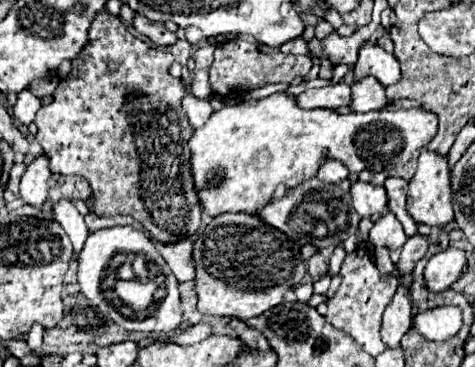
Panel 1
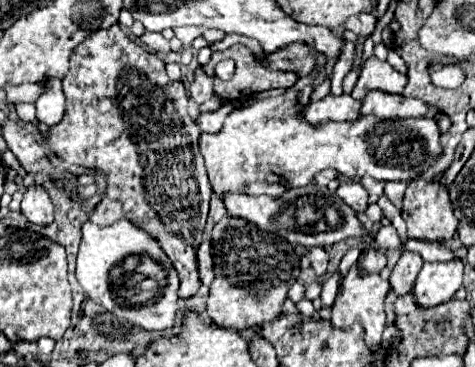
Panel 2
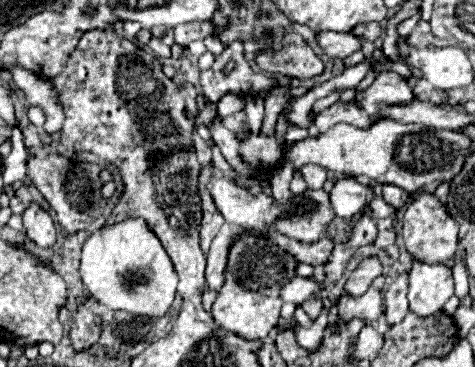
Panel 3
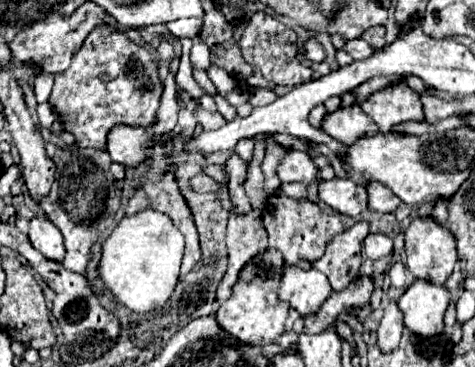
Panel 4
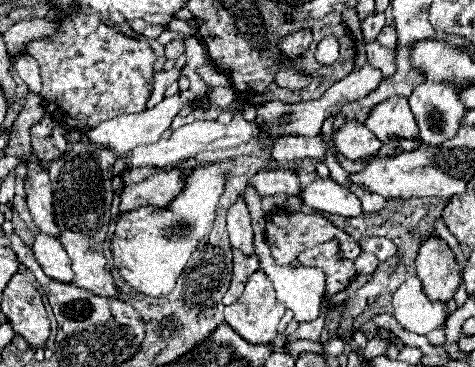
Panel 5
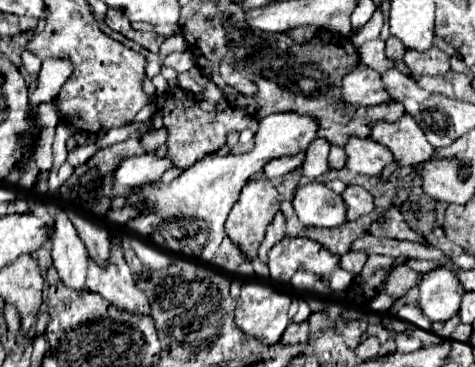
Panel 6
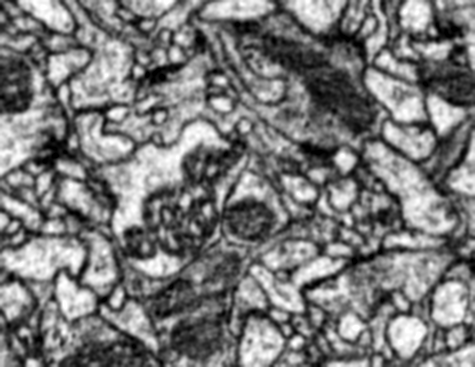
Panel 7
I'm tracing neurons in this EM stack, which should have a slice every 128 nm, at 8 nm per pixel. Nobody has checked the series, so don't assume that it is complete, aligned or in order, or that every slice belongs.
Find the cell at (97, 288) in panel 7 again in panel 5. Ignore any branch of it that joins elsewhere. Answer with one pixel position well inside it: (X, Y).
(40, 190)

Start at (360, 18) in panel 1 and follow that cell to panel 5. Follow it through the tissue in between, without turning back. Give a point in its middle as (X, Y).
(389, 37)

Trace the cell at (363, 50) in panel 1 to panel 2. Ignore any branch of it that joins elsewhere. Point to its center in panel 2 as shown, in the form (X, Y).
(376, 75)

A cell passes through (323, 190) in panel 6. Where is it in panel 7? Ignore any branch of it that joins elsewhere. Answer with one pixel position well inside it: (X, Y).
(304, 193)

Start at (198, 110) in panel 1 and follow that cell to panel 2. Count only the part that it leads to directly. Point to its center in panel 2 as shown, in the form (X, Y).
(211, 122)

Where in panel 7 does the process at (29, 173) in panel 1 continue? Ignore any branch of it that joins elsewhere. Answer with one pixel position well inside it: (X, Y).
(74, 304)

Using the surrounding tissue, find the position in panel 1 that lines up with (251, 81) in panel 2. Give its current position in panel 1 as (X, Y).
(256, 77)

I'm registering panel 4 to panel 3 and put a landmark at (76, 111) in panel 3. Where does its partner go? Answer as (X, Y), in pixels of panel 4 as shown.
(78, 113)

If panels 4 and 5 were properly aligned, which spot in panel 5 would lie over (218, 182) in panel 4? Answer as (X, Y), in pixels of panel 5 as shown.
(214, 184)

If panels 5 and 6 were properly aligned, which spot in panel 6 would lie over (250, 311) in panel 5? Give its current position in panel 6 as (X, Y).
(256, 295)

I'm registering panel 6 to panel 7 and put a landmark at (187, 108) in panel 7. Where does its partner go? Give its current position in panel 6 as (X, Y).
(193, 122)

